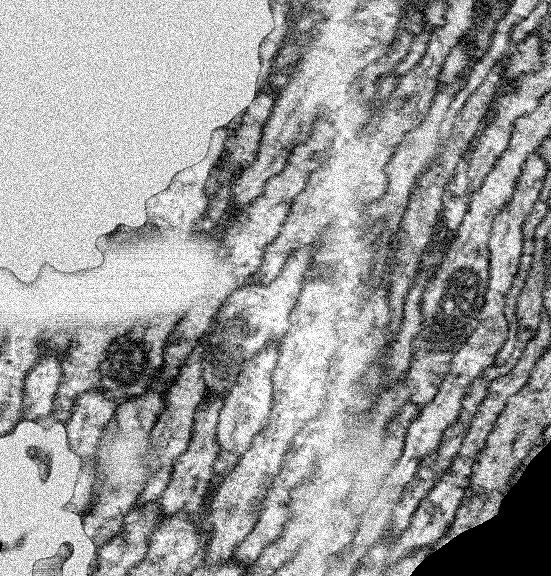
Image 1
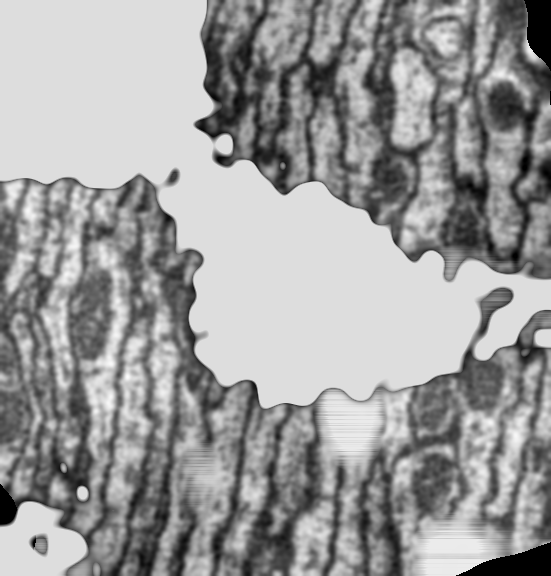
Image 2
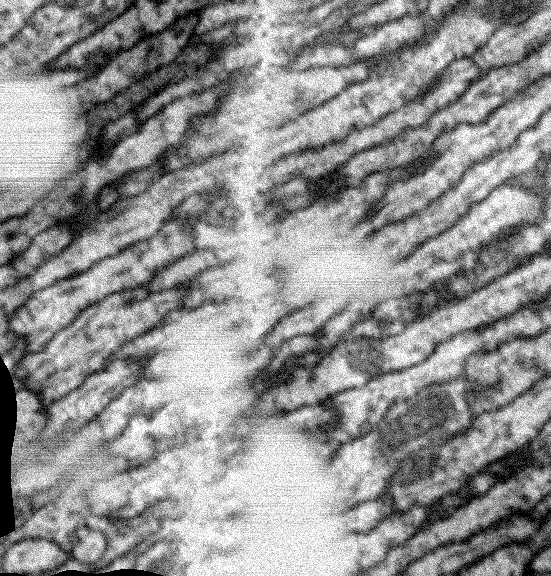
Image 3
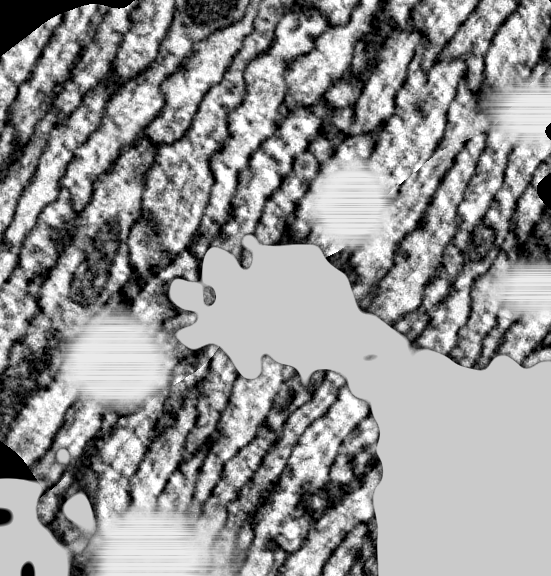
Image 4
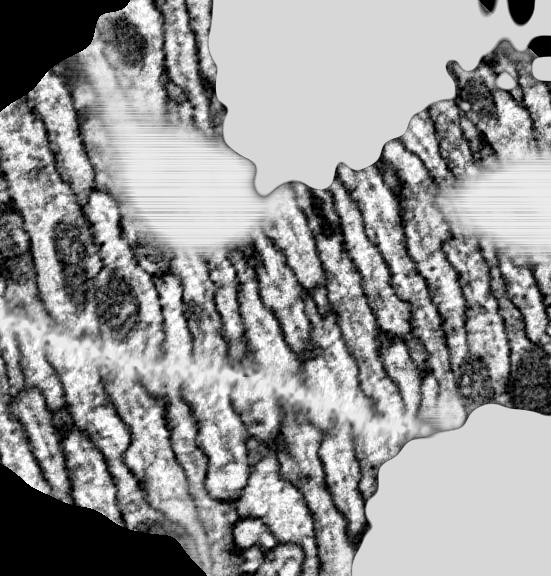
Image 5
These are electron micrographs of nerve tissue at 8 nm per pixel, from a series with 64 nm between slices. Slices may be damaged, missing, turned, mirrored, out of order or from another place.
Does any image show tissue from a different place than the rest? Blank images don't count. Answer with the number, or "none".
none

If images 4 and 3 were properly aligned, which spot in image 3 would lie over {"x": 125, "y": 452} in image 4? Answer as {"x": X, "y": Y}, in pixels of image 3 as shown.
{"x": 451, "y": 251}

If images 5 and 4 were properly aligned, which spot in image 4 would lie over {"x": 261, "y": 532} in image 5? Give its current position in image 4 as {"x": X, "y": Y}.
{"x": 305, "y": 36}

